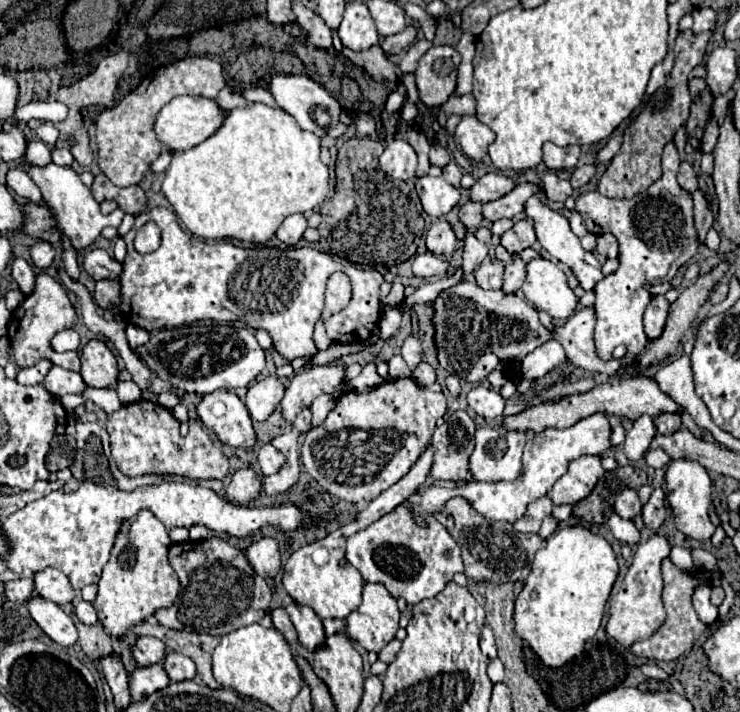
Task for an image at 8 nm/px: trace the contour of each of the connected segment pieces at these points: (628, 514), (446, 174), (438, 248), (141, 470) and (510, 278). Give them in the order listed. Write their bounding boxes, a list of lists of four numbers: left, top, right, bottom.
[[615,490,641,520],[443,162,461,188],[425,218,457,256],[107,400,229,480],[503,258,525,294]]

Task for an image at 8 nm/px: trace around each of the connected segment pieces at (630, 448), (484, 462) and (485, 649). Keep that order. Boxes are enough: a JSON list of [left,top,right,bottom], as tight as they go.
[[623,416,657,462],[469,428,523,480],[481,624,497,660]]

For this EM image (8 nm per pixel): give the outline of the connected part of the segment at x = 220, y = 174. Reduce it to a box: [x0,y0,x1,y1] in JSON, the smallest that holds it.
[163,104,329,244]

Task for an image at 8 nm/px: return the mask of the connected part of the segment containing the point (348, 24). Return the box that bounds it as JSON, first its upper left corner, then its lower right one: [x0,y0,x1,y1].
[337,2,379,50]

